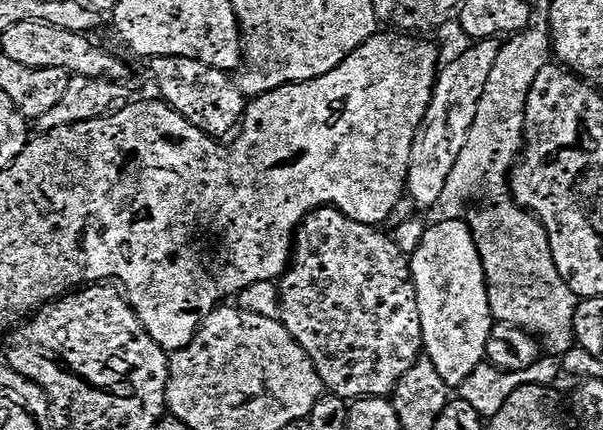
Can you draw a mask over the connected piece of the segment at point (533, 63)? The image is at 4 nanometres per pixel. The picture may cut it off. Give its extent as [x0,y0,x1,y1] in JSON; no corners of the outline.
[437,33,577,356]

